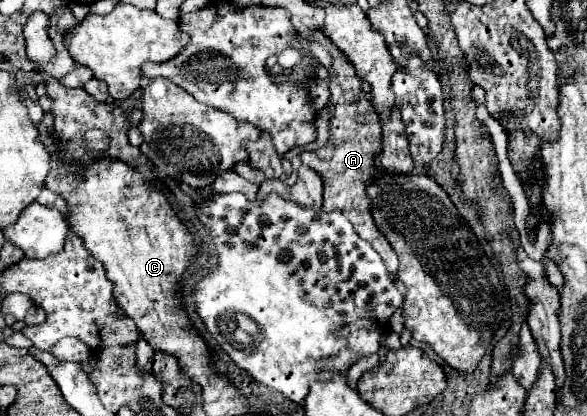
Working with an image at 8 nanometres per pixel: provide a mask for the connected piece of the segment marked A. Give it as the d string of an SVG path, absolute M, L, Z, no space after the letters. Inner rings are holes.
M315 29L311 33L311 41L323 45L333 57L333 65L331 65L333 73L329 73L329 77L327 77L327 85L331 91L327 109L331 115L329 117L329 143L333 147L333 157L329 161L319 159L319 157L303 157L303 163L309 165L311 169L315 169L323 179L323 207L327 207L327 211L339 209L353 223L353 229L357 231L357 235L373 245L373 249L385 261L391 277L395 279L395 273L399 269L397 253L391 249L391 245L383 237L383 233L375 227L371 211L369 211L371 201L365 193L365 185L371 179L371 173L375 171L375 155L379 153L379 147L381 147L379 115L373 109L371 101L367 99L365 91L361 89L361 79L357 77L357 73L355 73L353 65L347 61L347 57L343 57L343 53L319 29Z

